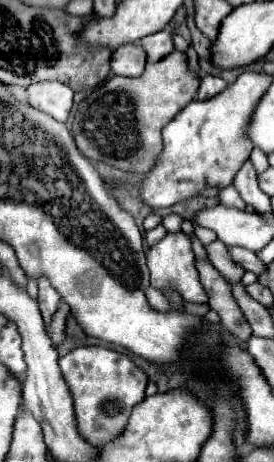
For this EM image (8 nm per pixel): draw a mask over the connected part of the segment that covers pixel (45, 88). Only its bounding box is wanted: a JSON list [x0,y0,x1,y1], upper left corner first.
[27,82,73,122]

